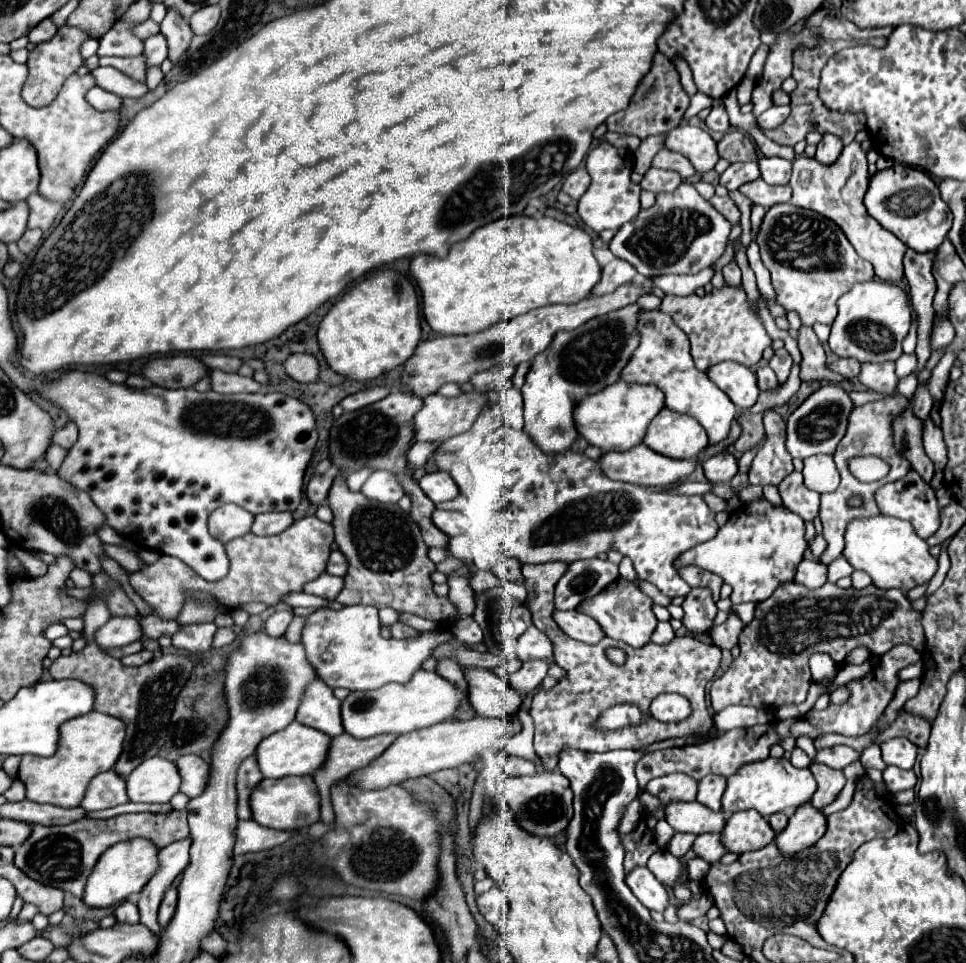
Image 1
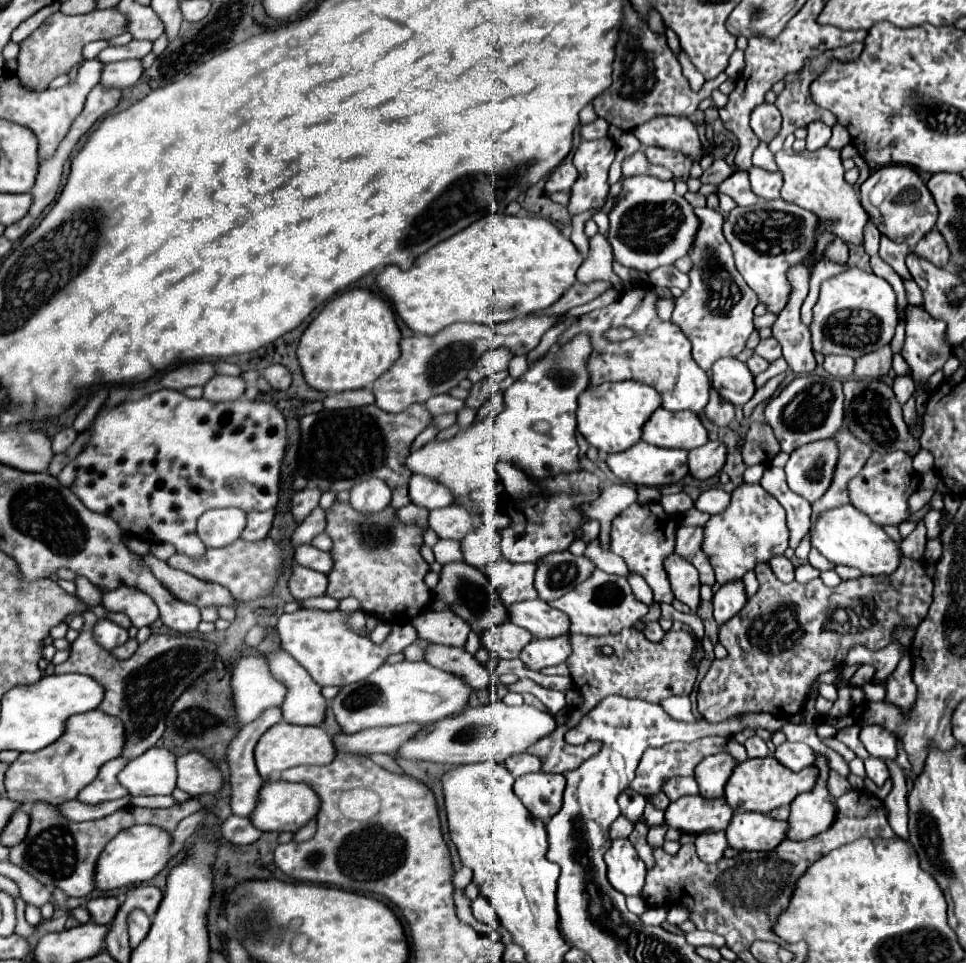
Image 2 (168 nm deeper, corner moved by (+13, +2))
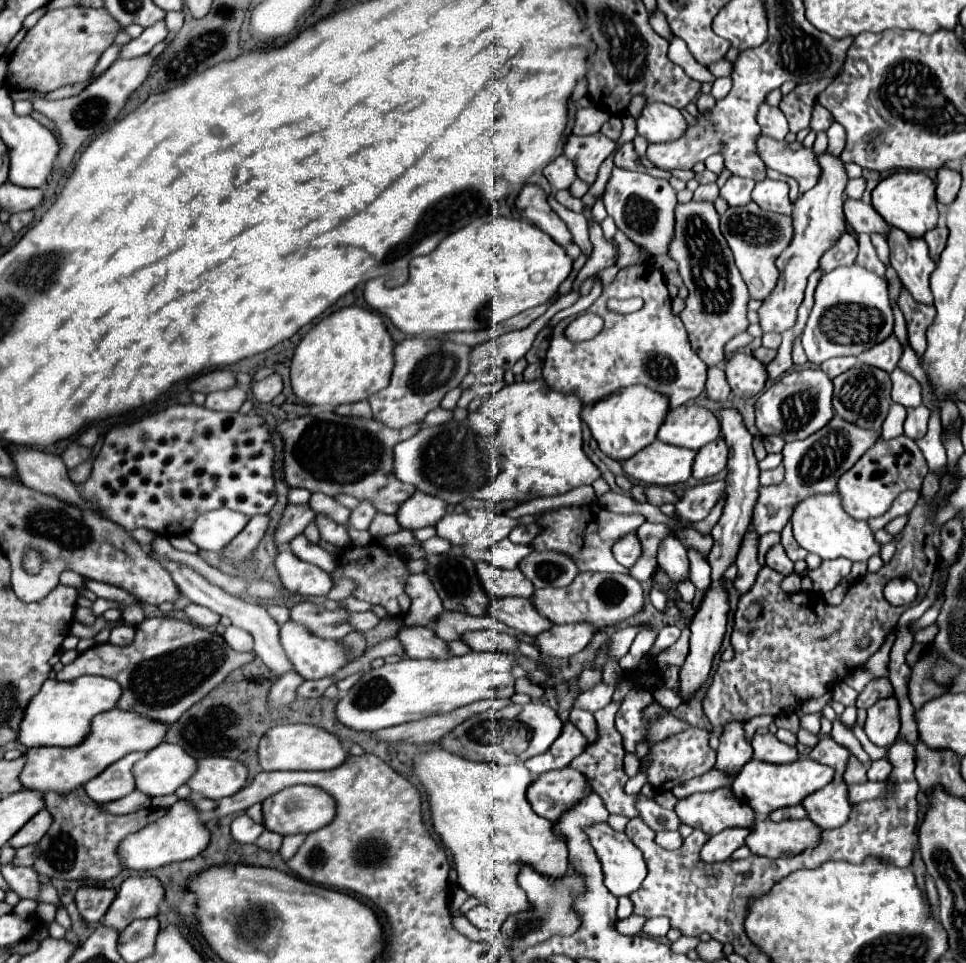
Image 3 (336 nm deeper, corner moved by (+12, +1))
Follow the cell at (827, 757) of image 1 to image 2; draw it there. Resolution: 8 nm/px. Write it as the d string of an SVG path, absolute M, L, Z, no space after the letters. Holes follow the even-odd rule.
M784 742L782 746L776 746L776 758L780 760L780 764L784 764L790 770L802 770L806 766L814 764L814 750L808 744L792 744L792 742Z

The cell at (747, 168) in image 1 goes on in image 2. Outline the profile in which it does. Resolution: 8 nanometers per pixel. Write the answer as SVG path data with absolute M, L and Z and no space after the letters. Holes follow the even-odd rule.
M714 160L714 164L708 170L704 170L700 180L702 180L702 184L714 184L714 186L718 186L726 178L730 178L732 174L734 174L734 166L726 164L726 160Z

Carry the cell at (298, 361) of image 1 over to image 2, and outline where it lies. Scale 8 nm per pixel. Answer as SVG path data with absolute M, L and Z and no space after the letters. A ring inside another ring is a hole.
M272 364L264 370L264 378L276 390L286 390L292 384L292 372L282 364Z

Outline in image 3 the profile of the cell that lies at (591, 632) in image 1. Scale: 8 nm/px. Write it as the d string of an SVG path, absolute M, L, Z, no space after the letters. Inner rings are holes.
M499 597L489 605L489 615L521 633L531 637L551 629L551 621L539 615L529 599L523 597Z

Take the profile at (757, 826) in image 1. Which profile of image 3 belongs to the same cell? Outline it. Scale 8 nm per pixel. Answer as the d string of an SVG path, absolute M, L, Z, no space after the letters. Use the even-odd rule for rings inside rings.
M759 819L747 837L747 847L763 857L791 857L819 843L821 829L809 821L771 821Z

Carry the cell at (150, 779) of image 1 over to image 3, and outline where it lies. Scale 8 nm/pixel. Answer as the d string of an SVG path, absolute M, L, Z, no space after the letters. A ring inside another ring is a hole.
M161 743L135 763L133 775L139 791L157 797L175 793L175 789L187 783L187 779L195 773L195 767L197 759L187 755L183 747Z

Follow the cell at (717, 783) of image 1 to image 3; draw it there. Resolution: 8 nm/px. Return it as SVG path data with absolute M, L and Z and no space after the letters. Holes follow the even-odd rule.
M729 721L723 725L723 735L719 735L719 751L715 769L739 771L751 759L751 745L745 739L745 729L741 721Z

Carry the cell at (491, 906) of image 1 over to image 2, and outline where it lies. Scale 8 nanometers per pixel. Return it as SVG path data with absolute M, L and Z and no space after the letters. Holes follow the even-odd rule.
M478 896L474 902L472 902L472 912L474 912L474 918L492 926L492 928L498 928L500 922L498 922L498 916L494 914L490 902L486 902L482 896Z

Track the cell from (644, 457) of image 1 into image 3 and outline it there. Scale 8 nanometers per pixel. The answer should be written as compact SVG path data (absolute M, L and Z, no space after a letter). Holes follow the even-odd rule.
M655 439L649 447L623 461L627 475L647 485L675 485L691 477L695 451Z

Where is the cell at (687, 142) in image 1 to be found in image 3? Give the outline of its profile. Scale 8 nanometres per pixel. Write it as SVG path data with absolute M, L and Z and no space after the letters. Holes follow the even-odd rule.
M645 103L637 117L637 133L649 143L667 143L679 139L687 129L687 121L679 109L667 103Z

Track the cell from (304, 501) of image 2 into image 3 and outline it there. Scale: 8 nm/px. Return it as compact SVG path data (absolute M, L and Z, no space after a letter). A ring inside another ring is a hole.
M287 505L283 511L283 517L277 523L277 529L273 533L275 545L289 545L293 537L303 533L303 529L315 519L315 513L309 509L309 505Z

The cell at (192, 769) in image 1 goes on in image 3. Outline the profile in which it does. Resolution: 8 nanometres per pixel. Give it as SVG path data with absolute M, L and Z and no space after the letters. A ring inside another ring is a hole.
M203 757L199 759L197 773L187 781L191 791L205 795L207 799L223 799L241 791L247 783L247 767L241 761L229 757Z

